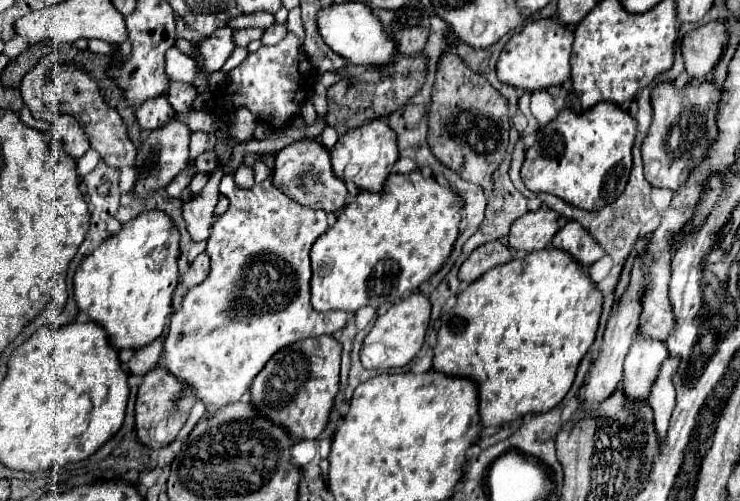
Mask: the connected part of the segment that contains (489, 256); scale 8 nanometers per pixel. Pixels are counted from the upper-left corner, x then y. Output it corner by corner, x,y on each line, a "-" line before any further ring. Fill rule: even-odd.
494,240
492,244
484,244
480,248
476,248
460,266
458,278
462,282
474,282
476,278
480,278
484,272
488,272
494,266
506,264
512,260
512,252
510,248
502,242
502,240

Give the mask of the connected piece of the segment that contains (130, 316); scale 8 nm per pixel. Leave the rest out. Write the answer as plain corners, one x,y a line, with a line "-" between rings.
144,212
144,216
132,220
132,224
124,224
116,236
106,238
104,244
78,266
74,274
76,304
80,312
88,314
92,322
106,330
108,340
116,350
144,348
162,334
172,306
172,292
178,284
178,236
178,230
164,212

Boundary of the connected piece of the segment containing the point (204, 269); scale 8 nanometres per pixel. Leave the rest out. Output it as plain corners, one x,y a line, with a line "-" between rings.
206,254
196,256
196,260
190,264
188,272
182,274
182,278
180,278
180,280
182,280
182,286
190,290
190,288
194,288
196,284
204,282
206,276
208,276
208,268
210,268
210,260
208,260
208,256
206,256

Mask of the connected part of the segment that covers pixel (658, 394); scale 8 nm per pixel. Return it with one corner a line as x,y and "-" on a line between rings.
666,358
660,376
656,378
656,384
652,388
652,396
648,398
648,404
654,410
654,422
656,422
656,432
660,438
666,436
668,420
674,408
674,388
672,388
672,372
676,370
676,358

